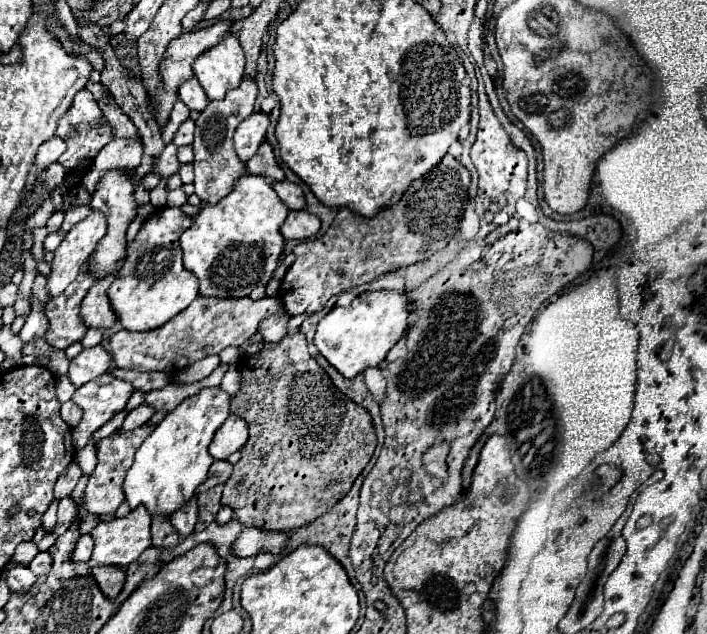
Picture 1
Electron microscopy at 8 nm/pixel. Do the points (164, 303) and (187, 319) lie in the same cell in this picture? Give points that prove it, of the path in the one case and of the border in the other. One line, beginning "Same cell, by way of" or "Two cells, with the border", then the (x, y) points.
Two cells, with the border (119, 328), (136, 332), (161, 328), (168, 320), (171, 320), (182, 310), (190, 306), (199, 295)

